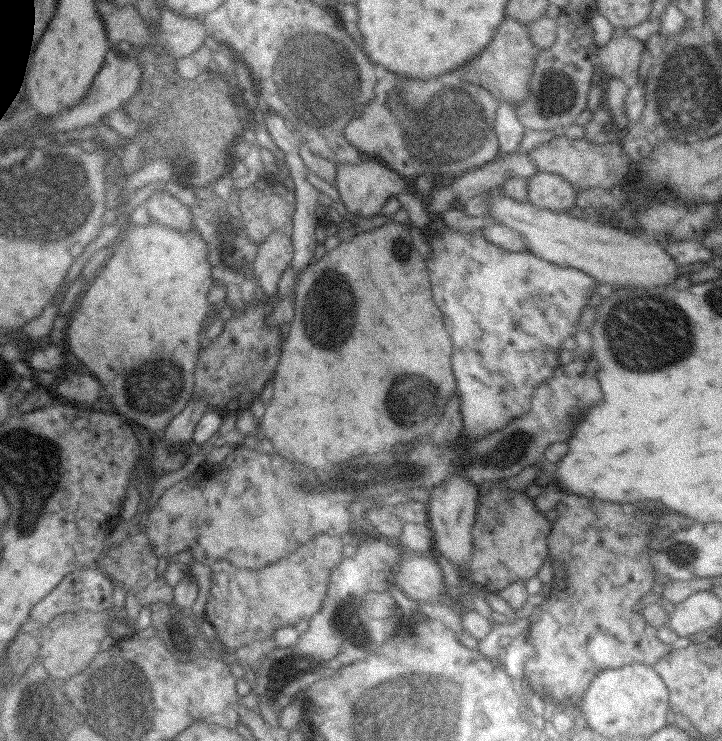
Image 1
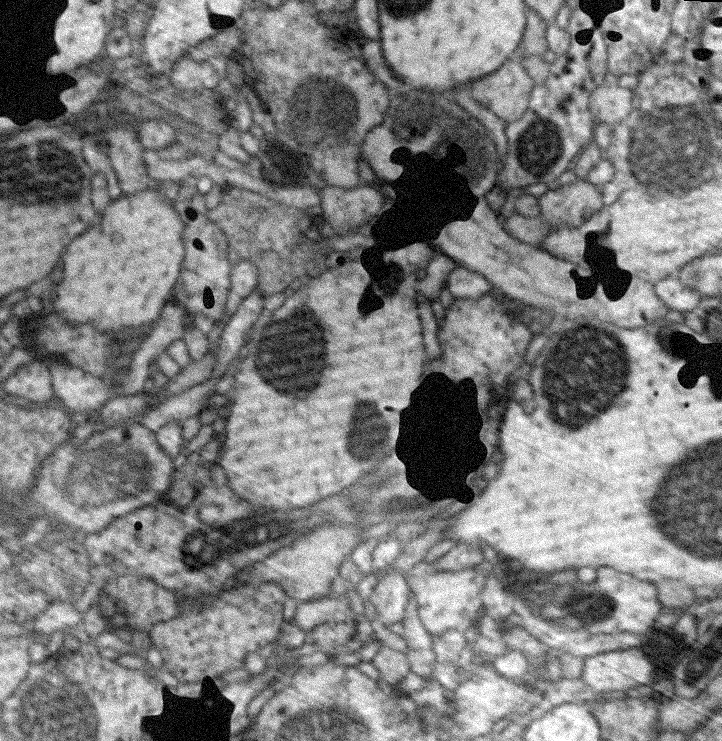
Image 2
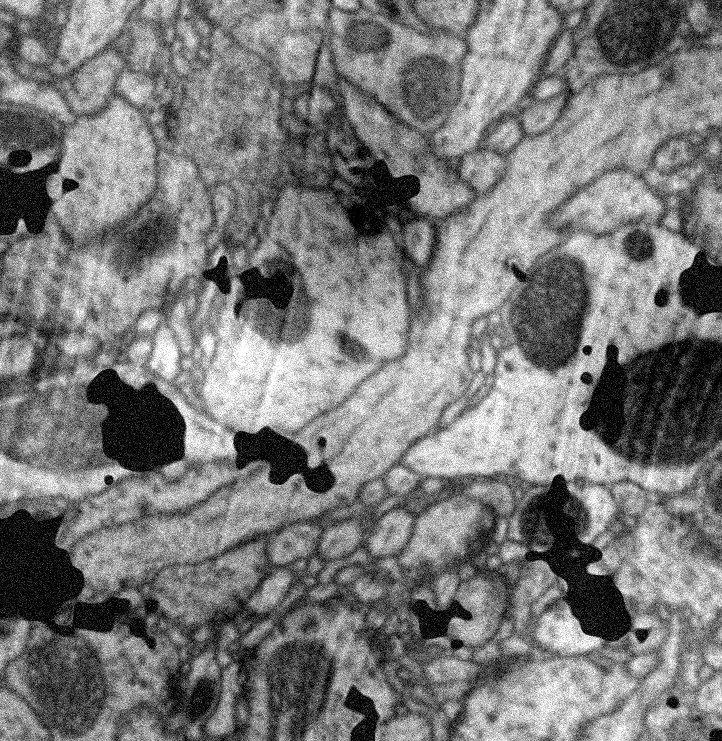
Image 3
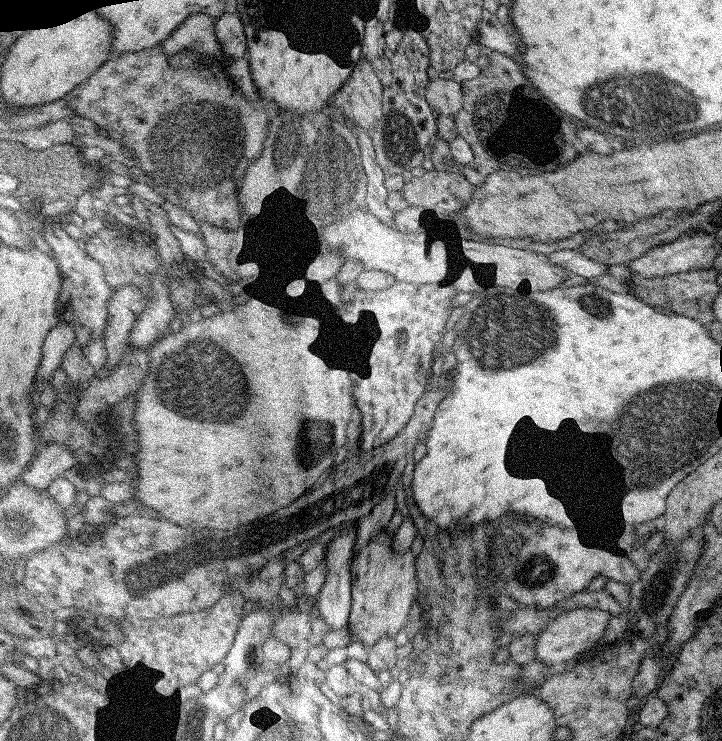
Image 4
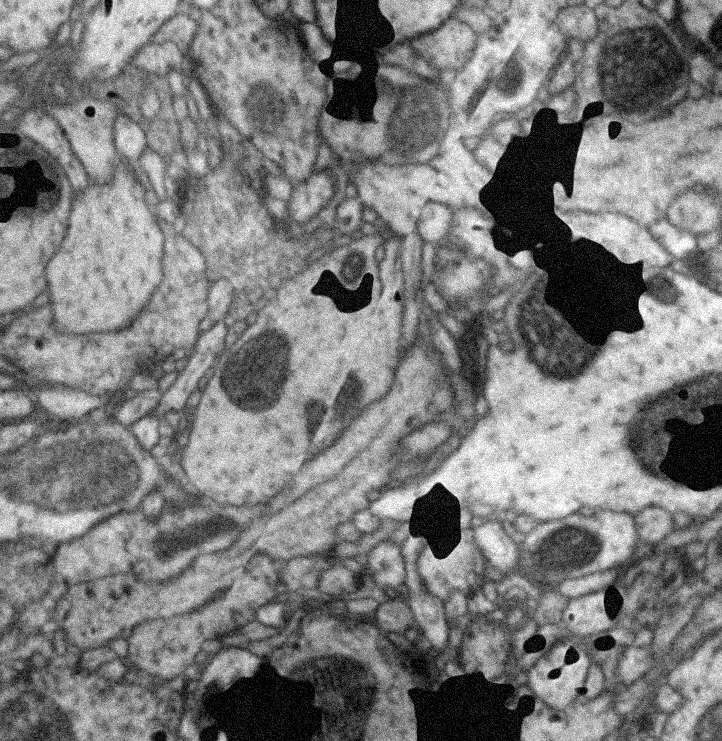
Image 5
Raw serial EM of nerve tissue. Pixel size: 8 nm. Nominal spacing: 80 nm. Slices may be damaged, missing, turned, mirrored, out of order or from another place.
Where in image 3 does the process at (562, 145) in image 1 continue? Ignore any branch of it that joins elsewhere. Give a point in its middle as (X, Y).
(539, 119)

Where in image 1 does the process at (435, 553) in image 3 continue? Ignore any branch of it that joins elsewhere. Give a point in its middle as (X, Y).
(512, 541)

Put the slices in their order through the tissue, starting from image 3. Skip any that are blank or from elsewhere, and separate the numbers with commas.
3, 5, 2, 4, 1

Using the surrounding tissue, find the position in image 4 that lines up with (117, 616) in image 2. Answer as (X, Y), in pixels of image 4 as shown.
(80, 643)

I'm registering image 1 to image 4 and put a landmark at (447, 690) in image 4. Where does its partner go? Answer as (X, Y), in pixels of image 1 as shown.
(580, 638)

